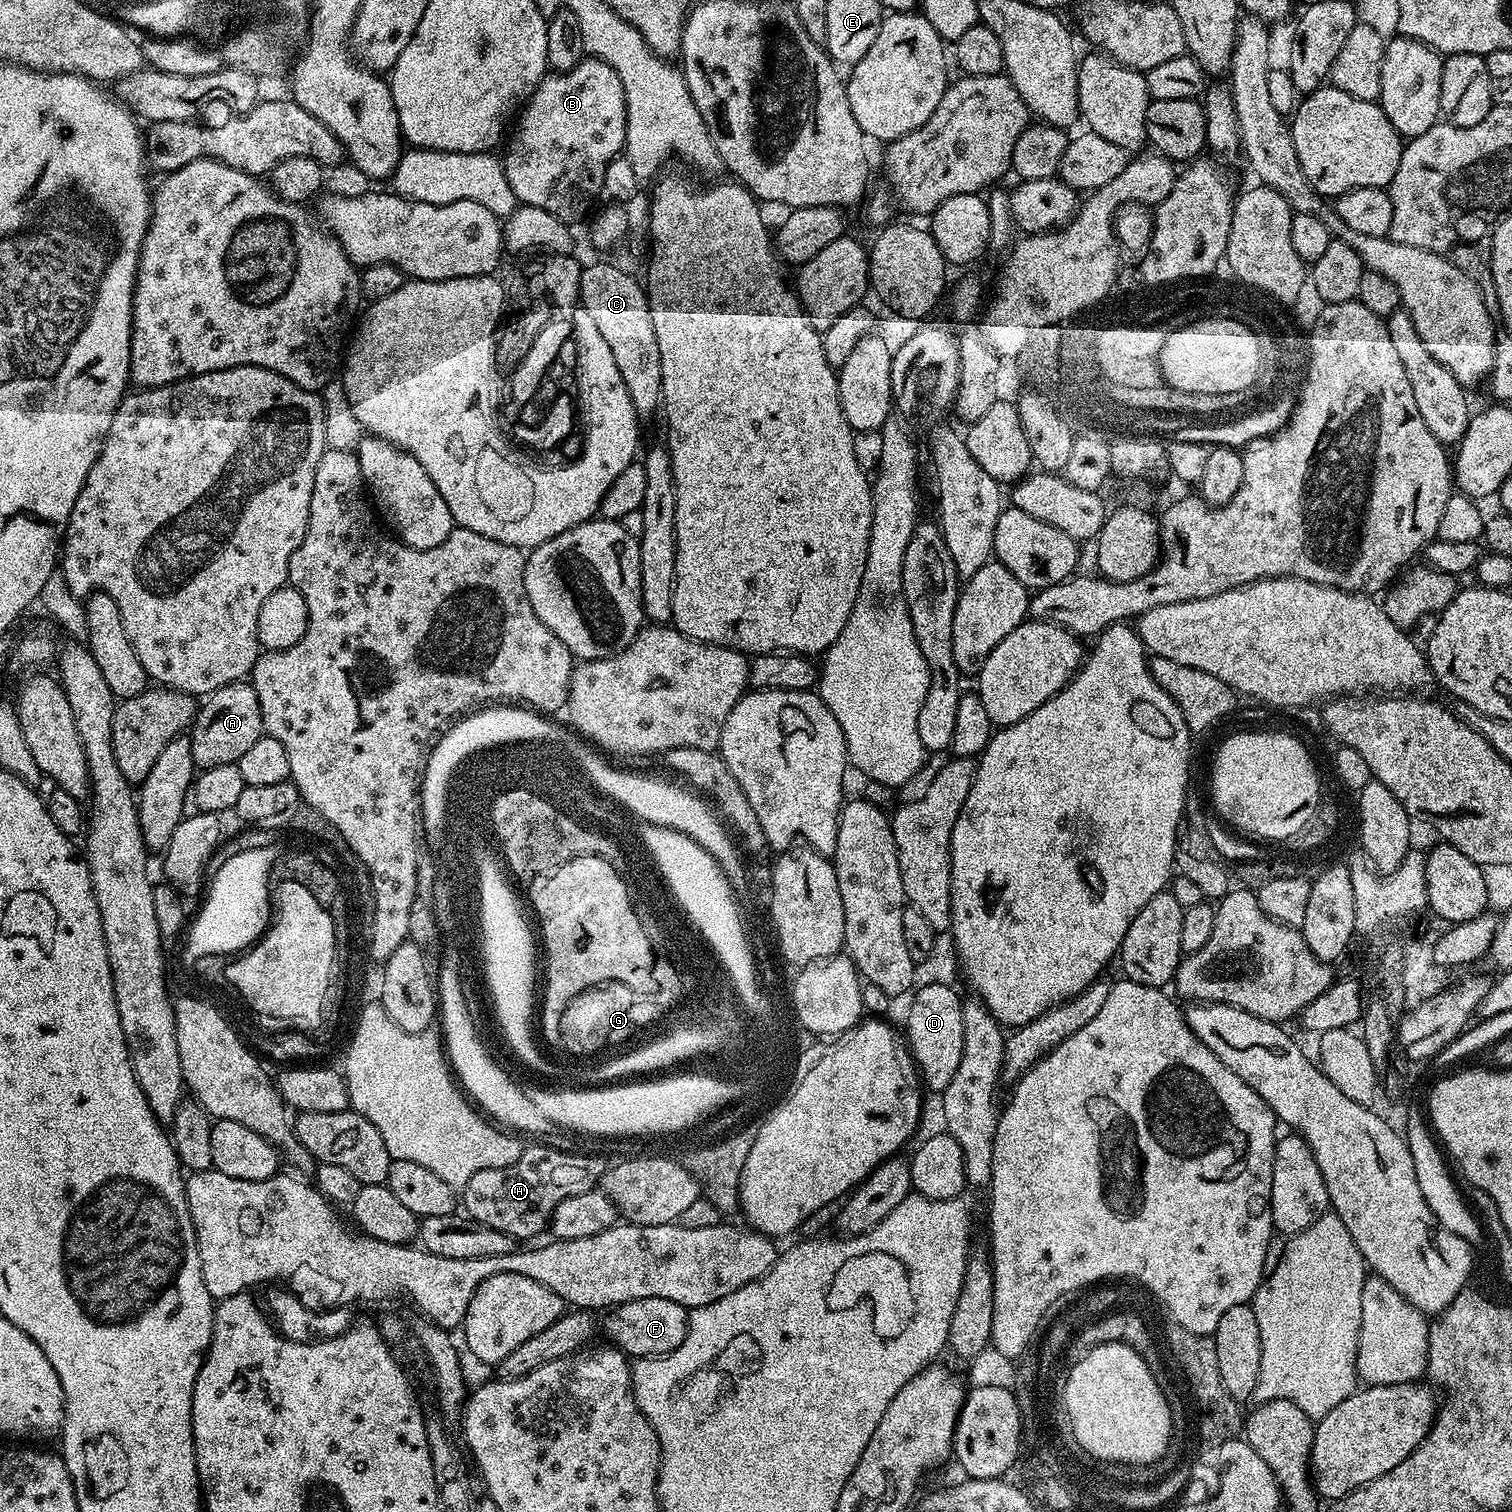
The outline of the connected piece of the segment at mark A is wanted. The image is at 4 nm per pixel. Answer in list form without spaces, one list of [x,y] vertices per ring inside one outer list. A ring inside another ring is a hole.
[[[251,683],[227,684],[213,692],[199,705],[196,719],[190,725],[192,757],[197,769],[200,770],[214,766],[226,766],[227,764],[239,764],[242,754],[246,754],[246,750],[250,750],[250,746],[254,746],[254,742],[258,742],[258,738],[263,735],[265,735],[265,731],[262,722],[262,710],[258,706],[258,694],[252,688]]]

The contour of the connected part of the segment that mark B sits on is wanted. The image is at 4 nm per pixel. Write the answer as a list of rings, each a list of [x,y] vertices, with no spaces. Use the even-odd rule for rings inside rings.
[[[586,58],[578,62],[574,70],[545,75],[523,105],[515,124],[511,129],[512,137],[511,132],[507,137],[508,153],[503,153],[502,163],[506,182],[510,182],[517,201],[521,205],[538,206],[538,210],[546,210],[546,214],[554,214],[554,218],[565,222],[587,217],[592,199],[604,191],[606,166],[623,153],[626,142],[626,96],[618,74],[614,74],[606,62]]]

